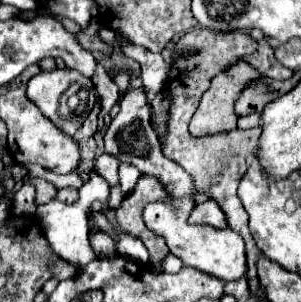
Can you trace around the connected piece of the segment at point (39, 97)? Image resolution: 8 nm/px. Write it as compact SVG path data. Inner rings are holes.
M53 70L53 72L39 72L37 76L33 76L27 82L27 96L29 100L57 126L61 128L61 132L65 132L67 136L75 136L77 128L81 124L73 124L75 120L61 120L57 114L59 108L59 98L63 96L63 92L71 86L71 84L91 84L87 78L83 78L79 72L75 70Z

